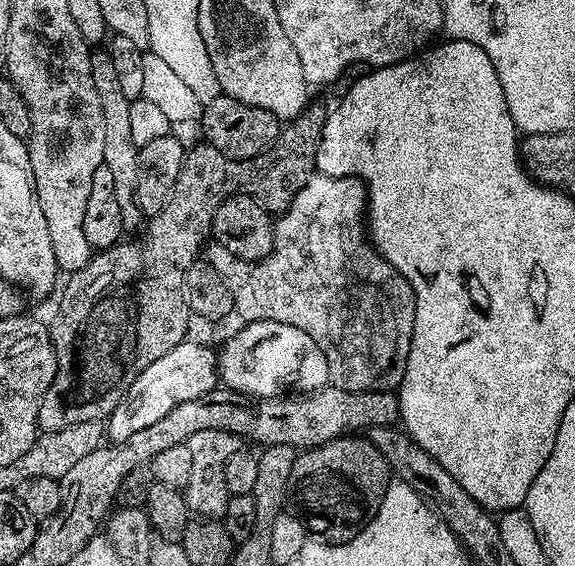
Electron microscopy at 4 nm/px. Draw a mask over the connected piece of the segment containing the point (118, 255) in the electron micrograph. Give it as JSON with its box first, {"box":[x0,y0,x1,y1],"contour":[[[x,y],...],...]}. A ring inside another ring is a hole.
{"box":[38,102,328,432],"contour":[[[307,102],[306,108],[295,119],[289,120],[287,127],[290,128],[281,132],[276,146],[265,155],[257,155],[255,159],[230,159],[205,141],[199,141],[194,148],[191,146],[182,158],[176,185],[164,209],[160,209],[160,213],[145,224],[141,232],[142,239],[135,243],[119,241],[106,251],[97,252],[90,258],[88,265],[79,267],[67,278],[70,280],[66,288],[65,283],[61,288],[62,300],[58,303],[54,323],[49,324],[50,343],[56,353],[58,368],[40,405],[38,425],[43,432],[59,431],[84,421],[105,420],[112,409],[120,405],[132,381],[136,381],[136,377],[140,377],[140,373],[144,373],[152,361],[164,357],[168,349],[176,349],[176,345],[184,342],[192,320],[190,305],[184,294],[186,271],[196,262],[211,238],[216,209],[220,209],[222,202],[233,195],[249,195],[271,213],[285,211],[298,192],[298,175],[306,177],[311,174],[314,150],[320,145],[327,114],[328,107],[324,104]]]}

